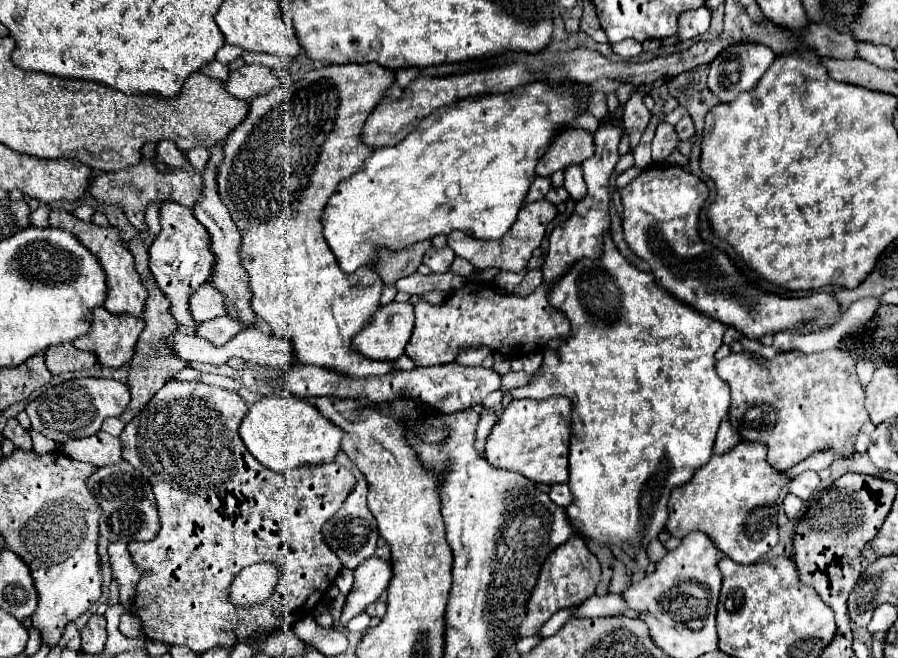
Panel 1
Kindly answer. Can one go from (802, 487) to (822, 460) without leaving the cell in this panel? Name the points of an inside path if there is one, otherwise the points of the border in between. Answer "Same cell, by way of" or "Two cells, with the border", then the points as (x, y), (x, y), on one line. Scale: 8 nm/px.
Two cells, with the border (796, 476), (799, 473), (808, 470), (818, 473)

